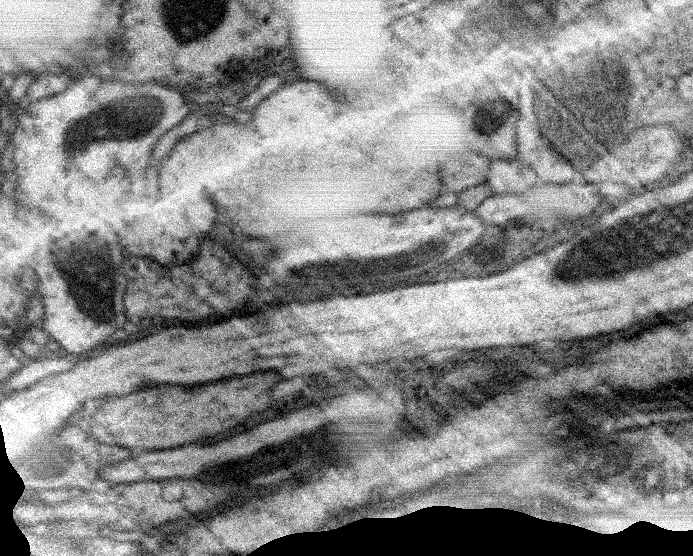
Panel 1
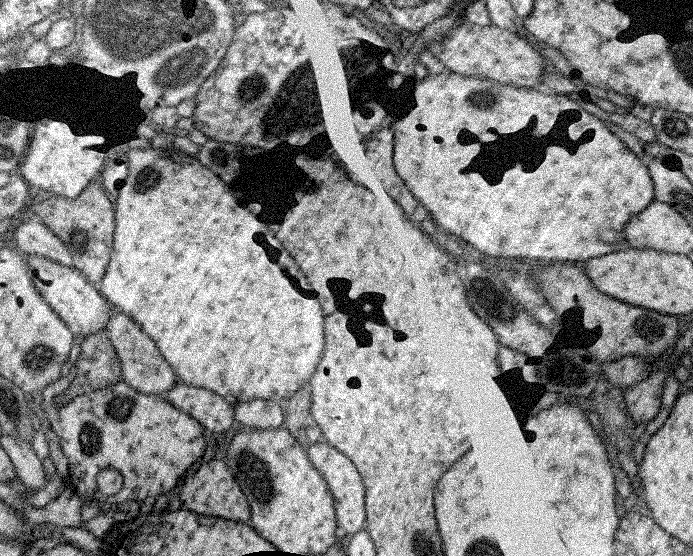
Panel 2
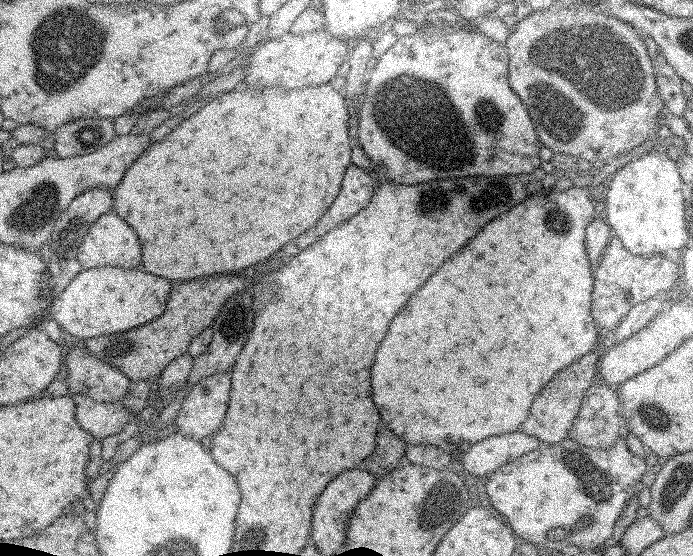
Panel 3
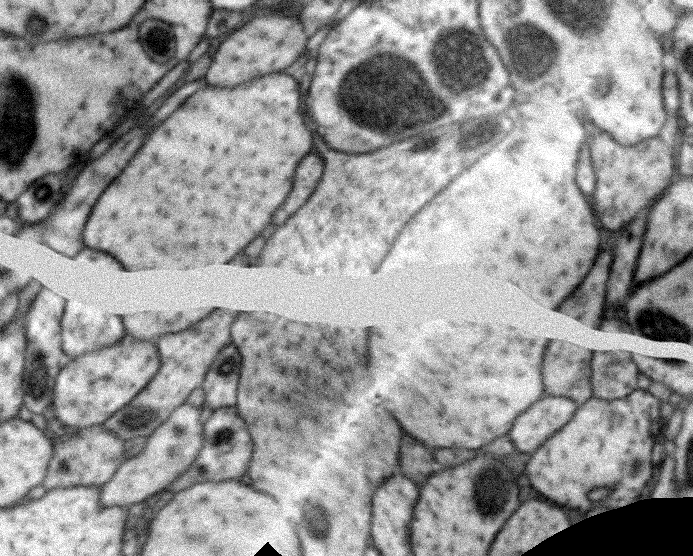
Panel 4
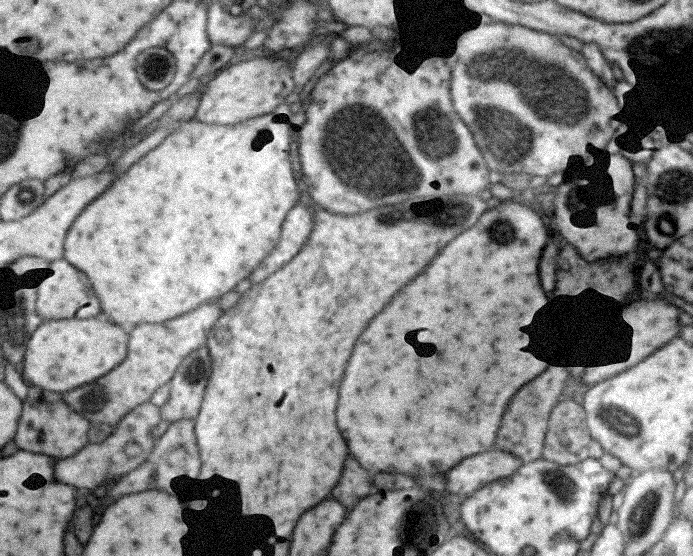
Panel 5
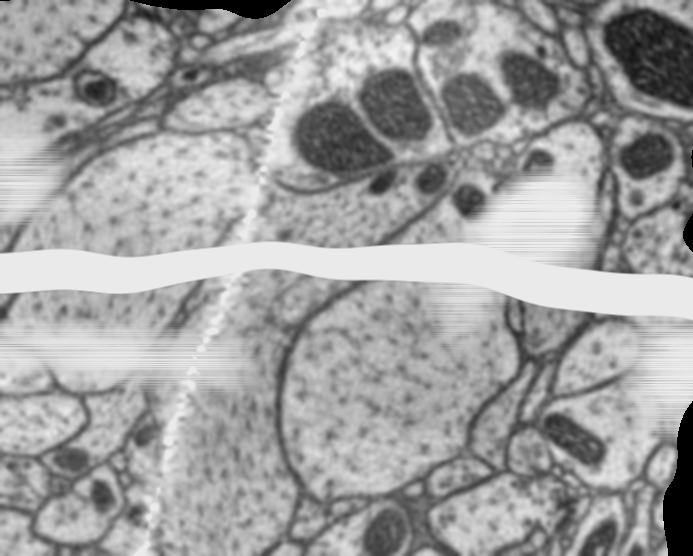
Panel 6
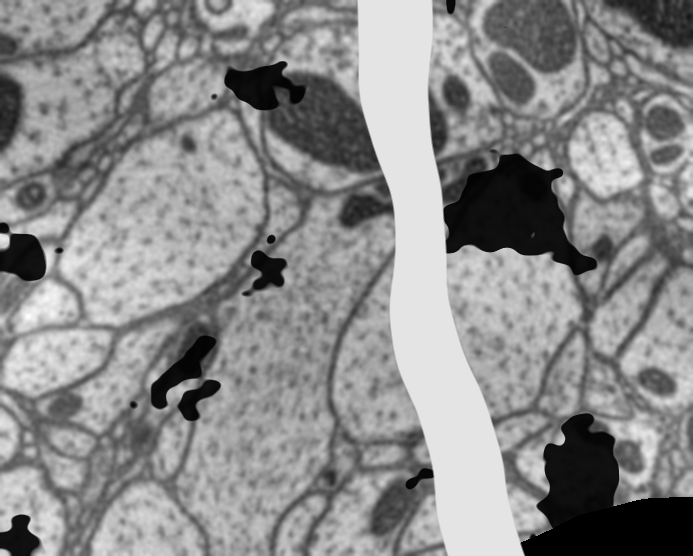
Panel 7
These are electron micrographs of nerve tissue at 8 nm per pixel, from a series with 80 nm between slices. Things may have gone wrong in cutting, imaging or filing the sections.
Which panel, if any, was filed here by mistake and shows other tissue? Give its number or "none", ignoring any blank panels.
1

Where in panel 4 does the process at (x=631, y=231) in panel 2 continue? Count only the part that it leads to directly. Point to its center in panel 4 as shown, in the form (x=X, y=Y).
(x=87, y=323)

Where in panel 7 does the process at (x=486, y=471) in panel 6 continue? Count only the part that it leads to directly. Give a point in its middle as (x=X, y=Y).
(x=505, y=434)

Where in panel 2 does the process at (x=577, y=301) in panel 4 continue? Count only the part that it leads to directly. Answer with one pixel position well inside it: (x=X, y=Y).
(x=143, y=366)

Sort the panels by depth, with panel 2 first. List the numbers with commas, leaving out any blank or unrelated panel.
2, 7, 3, 5, 4, 6

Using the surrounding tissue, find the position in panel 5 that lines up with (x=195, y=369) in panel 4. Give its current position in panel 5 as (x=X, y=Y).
(x=164, y=367)

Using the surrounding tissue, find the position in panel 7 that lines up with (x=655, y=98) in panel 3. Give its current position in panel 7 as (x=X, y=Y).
(x=587, y=57)

